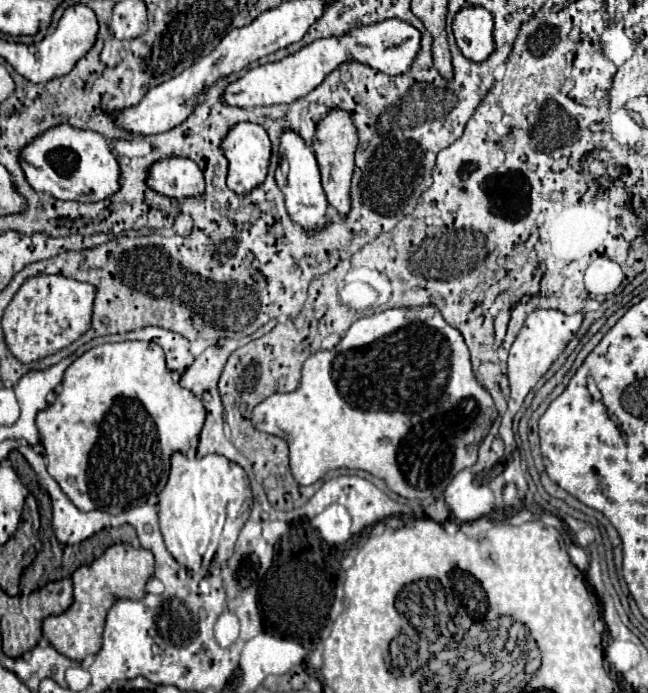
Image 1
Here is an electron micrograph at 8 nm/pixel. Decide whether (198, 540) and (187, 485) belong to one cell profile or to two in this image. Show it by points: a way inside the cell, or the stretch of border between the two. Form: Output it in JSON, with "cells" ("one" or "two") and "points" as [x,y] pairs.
{"cells":"one","points":[[192,532]]}

